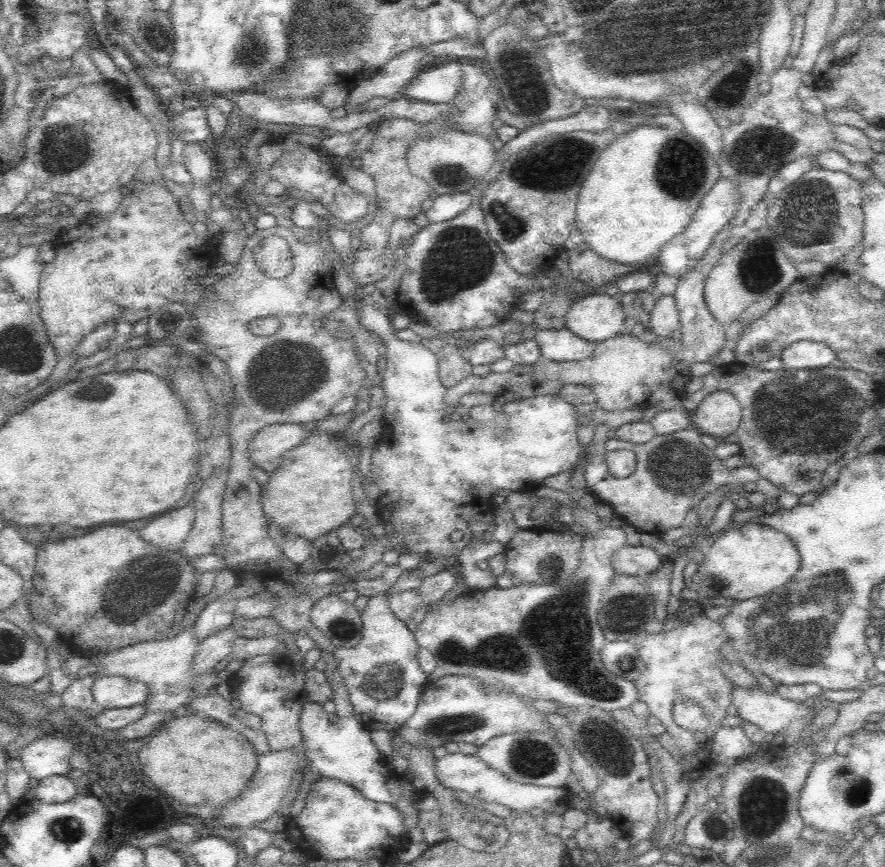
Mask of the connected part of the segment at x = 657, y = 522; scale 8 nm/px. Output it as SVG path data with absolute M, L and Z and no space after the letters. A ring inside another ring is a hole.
M693 424L674 434L655 435L646 443L634 444L612 435L606 441L608 451L630 449L636 452L637 468L627 478L614 478L605 463L605 457L594 456L586 466L584 479L587 491L598 503L610 505L616 521L632 526L640 533L661 535L673 528L682 527L692 506L727 485L756 483L760 474L750 466L742 466L732 470L709 450L696 432Z

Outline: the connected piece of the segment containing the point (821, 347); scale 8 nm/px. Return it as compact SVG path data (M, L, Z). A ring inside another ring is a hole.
M800 340L782 351L782 366L786 369L814 369L832 365L835 352L824 343Z

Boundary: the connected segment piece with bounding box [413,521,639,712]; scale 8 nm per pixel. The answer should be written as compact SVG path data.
M614 521L611 525L600 528L599 532L587 534L584 538L580 566L569 583L528 583L512 588L472 589L448 602L443 600L440 605L428 608L423 621L413 632L419 646L432 654L434 667L427 675L427 680L438 680L443 676L456 674L477 676L492 680L492 683L495 680L516 694L532 698L541 705L554 700L568 708L600 706L606 712L628 708L638 700L635 681L614 675L604 666L601 650L606 640L598 622L604 590L617 573L612 567L612 556L618 548L627 545L627 535Z

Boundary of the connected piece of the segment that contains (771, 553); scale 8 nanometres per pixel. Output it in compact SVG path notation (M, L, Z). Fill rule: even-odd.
M755 520L748 524L729 524L717 540L704 550L703 561L698 564L690 587L706 597L726 596L730 602L746 601L764 596L787 584L800 566L800 555L787 535L762 525Z

